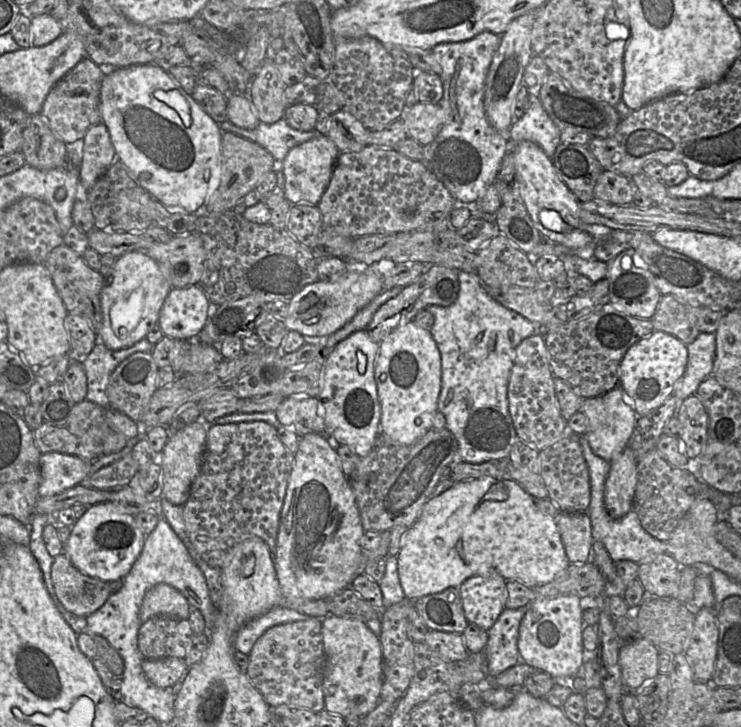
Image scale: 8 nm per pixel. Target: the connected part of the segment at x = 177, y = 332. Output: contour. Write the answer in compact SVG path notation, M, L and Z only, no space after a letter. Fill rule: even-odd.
M198 285L172 287L161 308L158 326L169 338L195 340L206 324L209 305Z

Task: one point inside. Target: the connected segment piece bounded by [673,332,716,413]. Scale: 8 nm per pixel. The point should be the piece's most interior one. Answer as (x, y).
(701, 352)

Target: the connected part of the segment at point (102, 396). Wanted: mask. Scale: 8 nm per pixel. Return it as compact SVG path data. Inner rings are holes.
M146 338L121 350L111 350L102 342L97 342L90 354L81 359L87 376L86 400L104 409L108 408L107 387L113 371L130 355L136 352L151 352L153 347Z

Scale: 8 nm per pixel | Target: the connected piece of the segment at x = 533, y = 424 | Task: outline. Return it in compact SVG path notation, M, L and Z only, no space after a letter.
M536 333L522 340L515 349L509 376L509 413L519 439L538 451L556 443L569 431L568 421L562 417L558 407L554 378L543 335Z

